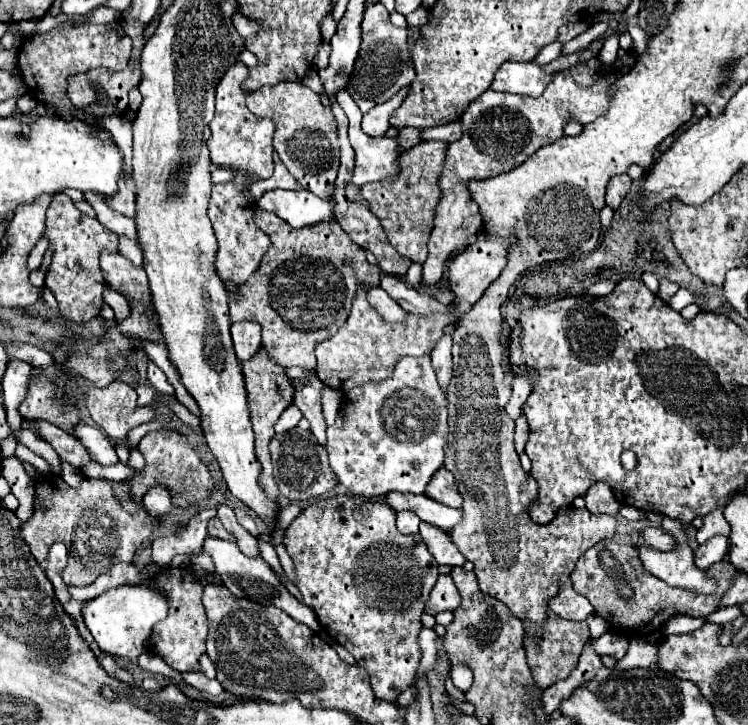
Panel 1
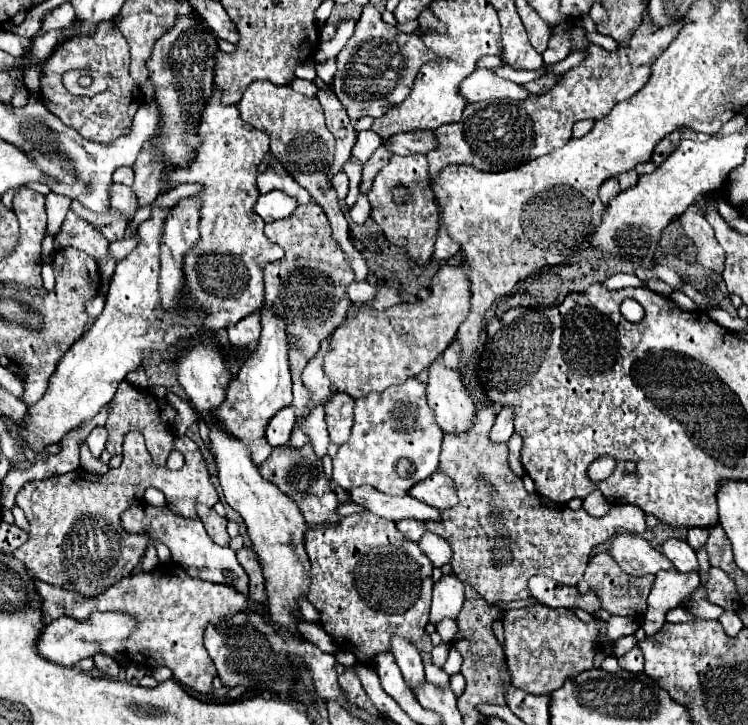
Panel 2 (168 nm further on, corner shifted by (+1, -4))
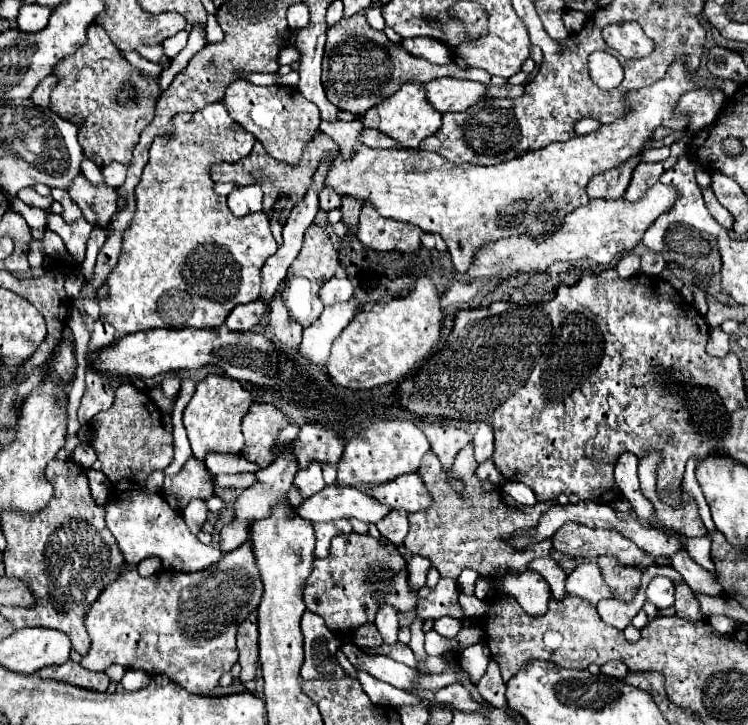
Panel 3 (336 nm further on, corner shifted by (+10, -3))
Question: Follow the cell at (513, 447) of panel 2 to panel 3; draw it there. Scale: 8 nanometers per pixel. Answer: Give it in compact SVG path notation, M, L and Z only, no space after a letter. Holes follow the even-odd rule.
M487 459L487 461L479 463L479 467L477 467L477 477L481 477L481 479L491 479L493 483L499 483L499 485L503 485L503 483L507 481L507 479L503 477L503 473L495 467L493 459Z

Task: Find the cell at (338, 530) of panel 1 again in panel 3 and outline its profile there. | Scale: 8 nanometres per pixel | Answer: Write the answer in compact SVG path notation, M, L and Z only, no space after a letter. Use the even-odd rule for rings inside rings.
M341 533L335 535L331 541L331 549L327 557L313 557L313 571L307 579L303 599L309 611L321 615L325 619L325 625L339 637L345 639L355 633L365 623L373 623L379 607L383 603L393 605L399 613L409 613L417 605L417 591L409 587L409 571L407 561L397 551L397 545L389 543L385 537L371 537L361 533Z

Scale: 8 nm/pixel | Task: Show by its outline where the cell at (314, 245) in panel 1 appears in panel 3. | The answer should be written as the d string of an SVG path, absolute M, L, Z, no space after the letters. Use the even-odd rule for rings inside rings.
M313 223L305 233L303 249L297 255L297 259L293 261L293 265L289 269L289 275L285 279L285 289L281 291L283 305L287 307L291 319L301 323L303 327L309 327L313 321L317 321L317 317L323 311L323 303L319 299L319 289L327 279L331 279L335 275L337 267L339 267L339 259L337 259L337 251L331 243L329 233L321 225Z

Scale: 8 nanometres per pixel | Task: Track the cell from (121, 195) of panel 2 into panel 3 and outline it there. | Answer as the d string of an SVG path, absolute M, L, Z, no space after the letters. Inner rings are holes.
M85 159L85 161L81 163L81 171L83 171L83 175L85 175L93 185L101 185L101 183L105 183L105 181L103 181L103 173L101 173L101 169L99 169L93 161L89 161L89 159Z

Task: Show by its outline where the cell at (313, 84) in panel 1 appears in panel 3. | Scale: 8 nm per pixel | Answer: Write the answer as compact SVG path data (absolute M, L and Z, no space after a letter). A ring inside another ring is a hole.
M325 187L325 189L319 193L319 203L321 203L321 209L335 209L335 207L341 205L341 195L335 193L335 189Z

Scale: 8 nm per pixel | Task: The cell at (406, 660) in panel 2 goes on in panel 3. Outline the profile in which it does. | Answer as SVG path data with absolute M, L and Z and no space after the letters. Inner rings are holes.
M381 605L381 613L377 613L375 627L379 629L383 643L395 645L399 635L399 623L397 623L397 611L391 605Z

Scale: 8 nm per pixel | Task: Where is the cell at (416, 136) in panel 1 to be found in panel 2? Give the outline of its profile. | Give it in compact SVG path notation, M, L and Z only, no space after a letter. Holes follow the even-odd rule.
M380 146L372 156L370 160L364 164L364 174L362 174L362 182L360 182L360 192L362 194L368 194L368 190L372 188L372 182L374 182L374 176L388 164L392 154L386 152L384 146Z

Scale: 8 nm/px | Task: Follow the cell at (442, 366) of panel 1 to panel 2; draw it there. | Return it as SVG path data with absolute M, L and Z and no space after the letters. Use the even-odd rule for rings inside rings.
M434 362L430 366L428 402L442 432L462 434L474 426L474 402L464 390L460 376L444 362Z

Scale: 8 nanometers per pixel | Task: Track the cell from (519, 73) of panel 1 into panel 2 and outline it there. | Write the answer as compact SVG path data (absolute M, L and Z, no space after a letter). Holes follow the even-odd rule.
M474 70L470 78L462 80L460 90L470 104L484 100L500 100L500 98L522 100L528 96L528 92L522 86L498 78L492 70Z

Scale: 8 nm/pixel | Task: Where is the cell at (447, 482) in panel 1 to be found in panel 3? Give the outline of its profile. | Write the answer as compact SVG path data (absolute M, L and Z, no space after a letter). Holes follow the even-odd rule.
M417 473L395 477L393 481L387 481L385 485L373 489L371 495L375 495L377 501L389 505L391 509L409 513L423 511L433 503L433 497Z

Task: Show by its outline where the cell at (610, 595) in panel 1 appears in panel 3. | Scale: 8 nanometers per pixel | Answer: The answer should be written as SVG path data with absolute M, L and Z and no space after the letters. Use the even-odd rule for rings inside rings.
M599 557L597 565L601 569L601 575L605 579L605 583L609 585L613 599L629 603L635 599L639 587L641 587L641 577L643 571L639 567L633 569L625 569L623 565L617 565L617 561L613 561L613 557Z

